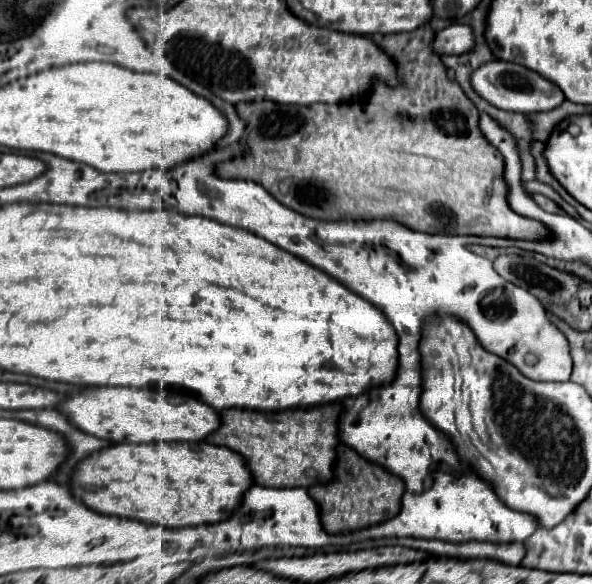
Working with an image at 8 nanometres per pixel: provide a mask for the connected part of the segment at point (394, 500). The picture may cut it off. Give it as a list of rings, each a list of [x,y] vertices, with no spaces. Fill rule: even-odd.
[[[345,444],[337,446],[335,480],[329,482],[327,486],[315,484],[309,488],[311,498],[321,508],[321,520],[329,534],[347,534],[395,518],[397,512],[401,510],[403,492],[405,484],[399,476],[389,474],[383,466],[365,460]]]

